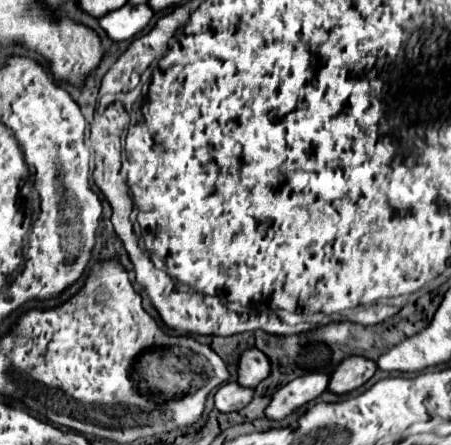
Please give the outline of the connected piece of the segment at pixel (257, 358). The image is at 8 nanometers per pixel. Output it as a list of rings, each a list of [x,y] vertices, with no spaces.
[[[251,348],[243,352],[239,360],[239,384],[241,386],[257,386],[271,374],[271,362],[267,360],[265,352],[259,348]]]

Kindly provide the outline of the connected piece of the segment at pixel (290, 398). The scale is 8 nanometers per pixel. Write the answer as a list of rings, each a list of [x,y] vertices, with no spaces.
[[[311,372],[291,380],[273,394],[271,404],[265,410],[265,416],[273,420],[283,420],[299,406],[323,394],[327,390],[327,380],[331,380],[331,372]]]

